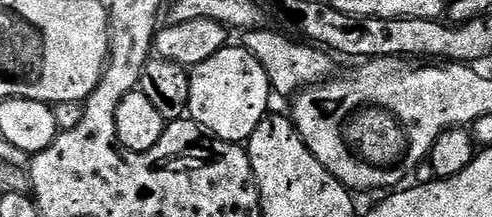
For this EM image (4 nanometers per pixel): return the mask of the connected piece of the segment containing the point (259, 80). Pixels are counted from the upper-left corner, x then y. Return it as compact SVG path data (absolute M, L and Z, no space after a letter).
M229 46L191 69L187 115L216 139L243 145L254 134L258 122L269 115L268 99L273 96L266 70L262 70L258 58L243 46Z

